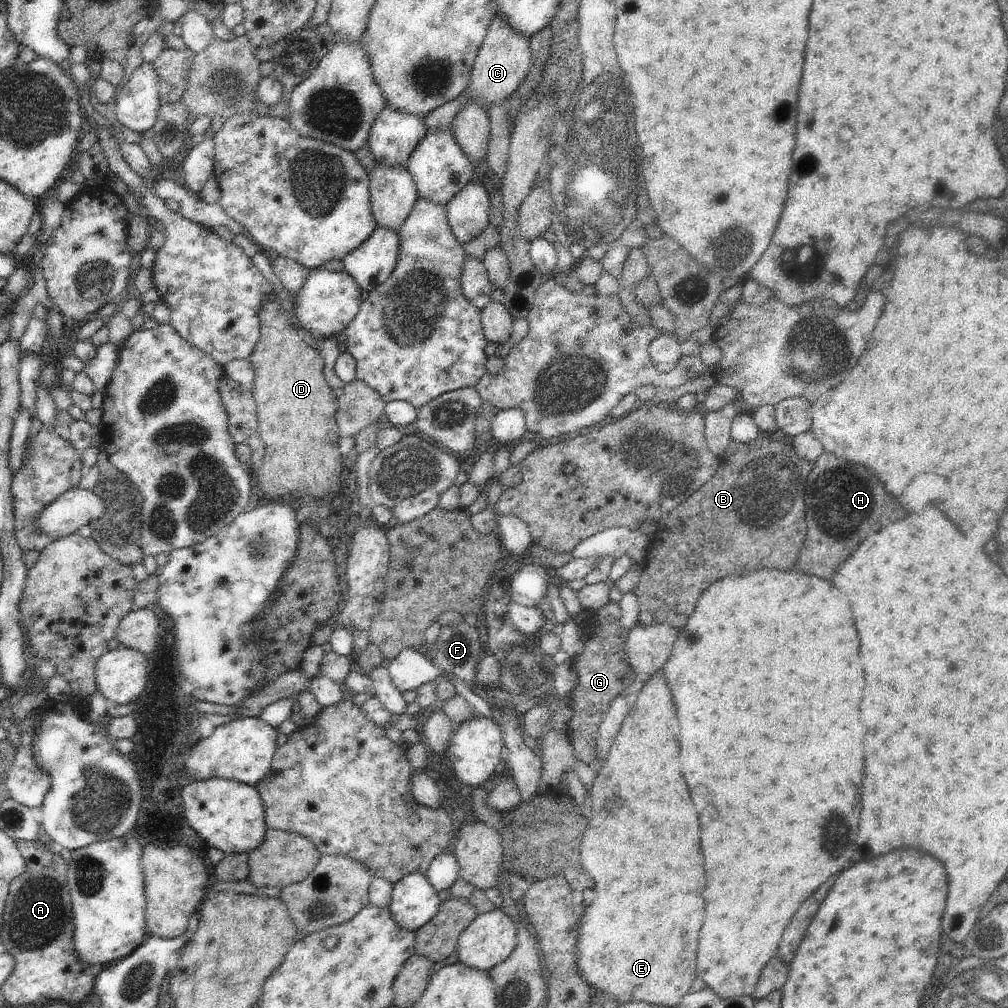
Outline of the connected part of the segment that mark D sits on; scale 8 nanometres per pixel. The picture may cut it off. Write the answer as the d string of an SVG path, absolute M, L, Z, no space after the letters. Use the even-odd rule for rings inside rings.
M272 298L272 300L269 300L269 302L264 306L263 310L259 314L259 320L261 325L261 335L258 342L254 345L252 354L248 359L255 370L255 380L252 387L252 393L257 406L257 431L261 436L262 442L265 444L265 455L263 456L260 466L258 466L257 470L253 473L256 477L256 483L262 491L263 499L261 500L263 502L284 503L290 505L296 512L298 512L298 510L300 510L303 506L306 506L309 501L323 499L328 501L328 499L325 498L325 495L332 494L334 496L336 492L340 492L340 474L342 474L345 460L342 458L340 450L338 449L338 438L340 436L339 426L335 419L337 411L337 397L339 393L335 392L325 379L323 373L325 365L323 354L320 354L320 351L314 350L314 348L311 348L307 342L304 342L301 332L293 327L292 322L286 320L285 317L282 316L282 310L278 304L277 298Z

